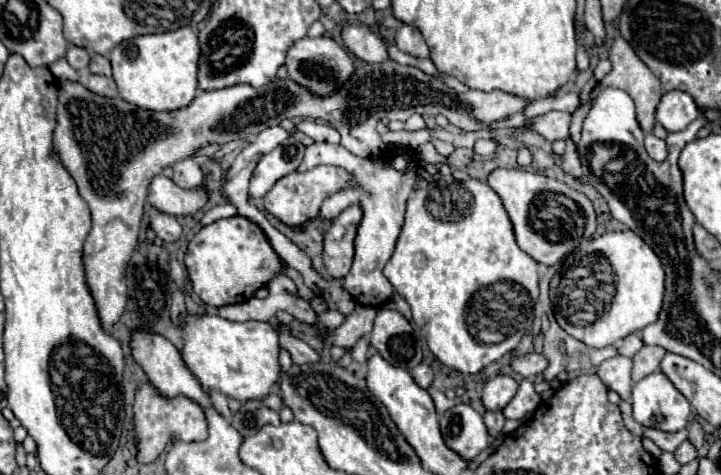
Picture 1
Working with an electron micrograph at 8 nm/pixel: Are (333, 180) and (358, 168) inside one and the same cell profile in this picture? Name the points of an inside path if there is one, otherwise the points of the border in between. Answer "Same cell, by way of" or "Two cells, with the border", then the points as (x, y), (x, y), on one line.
Two cells, with the border (298, 170), (304, 172), (321, 164), (330, 164), (341, 167), (349, 173), (349, 185), (323, 202), (319, 218)

